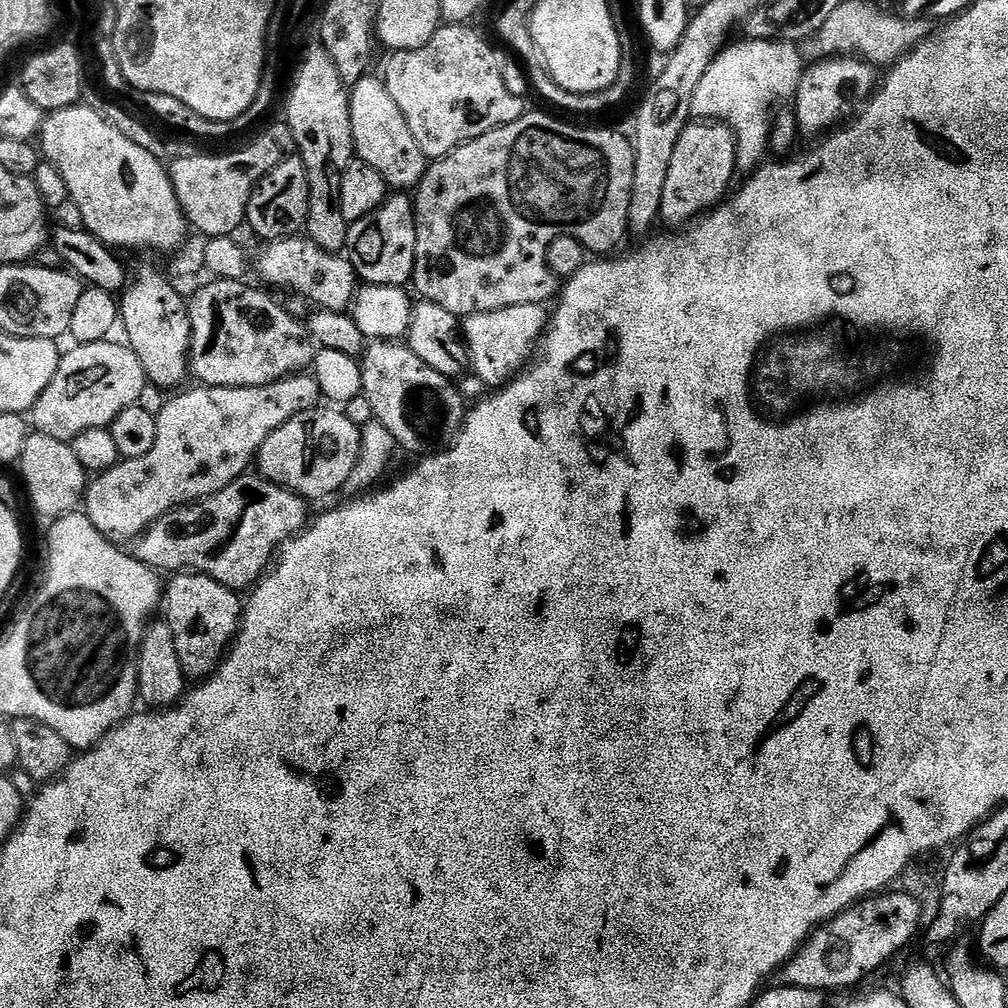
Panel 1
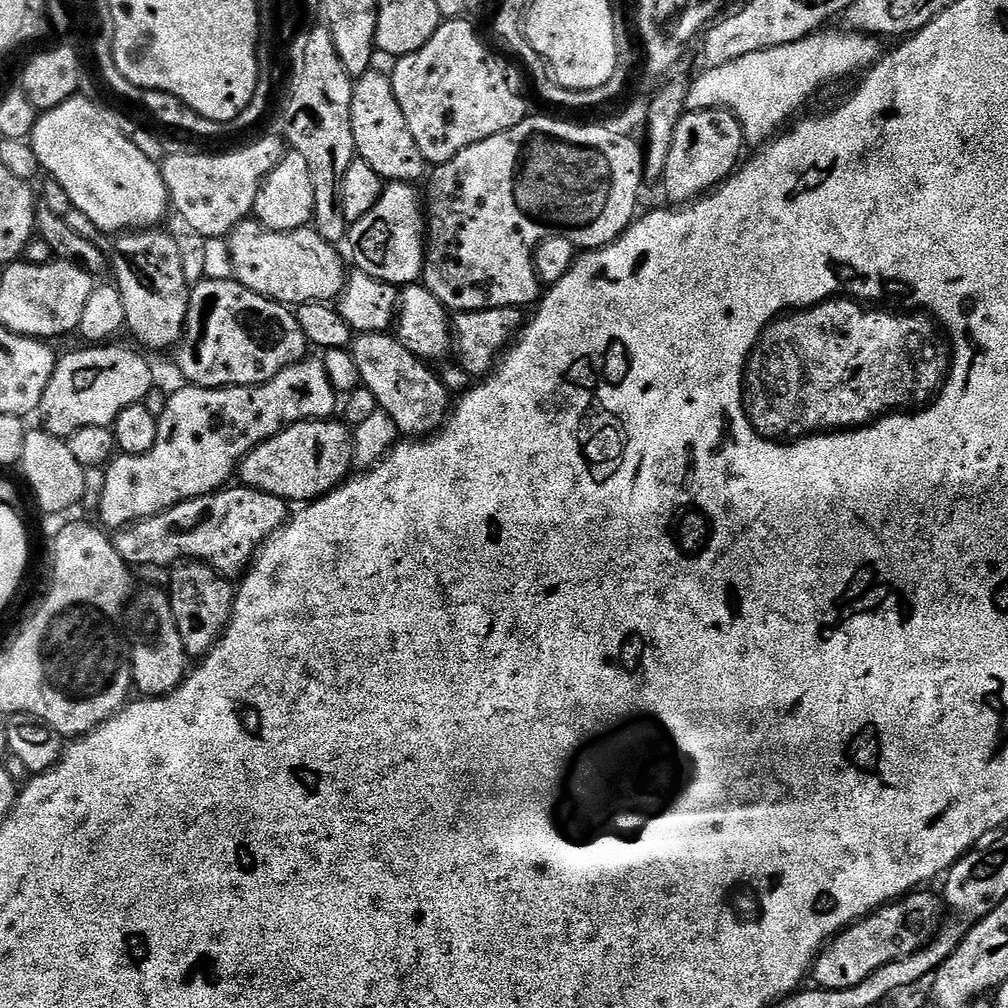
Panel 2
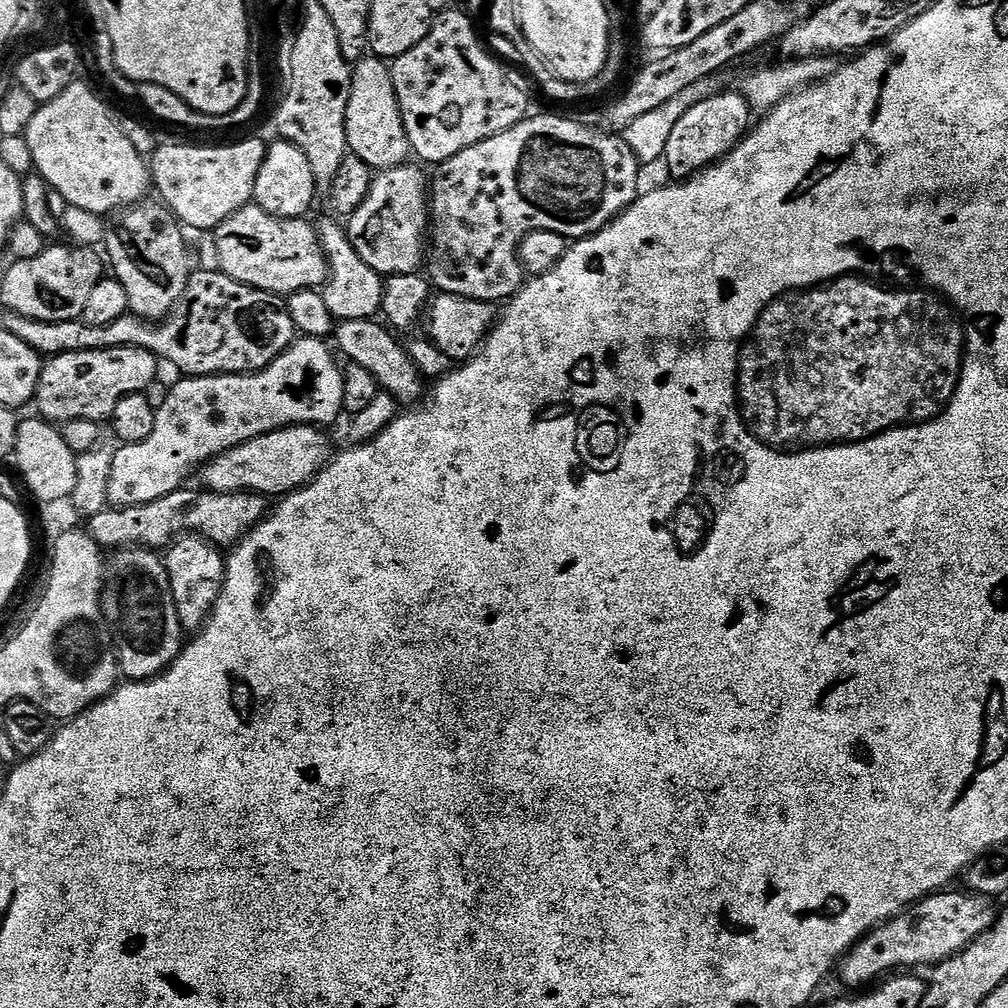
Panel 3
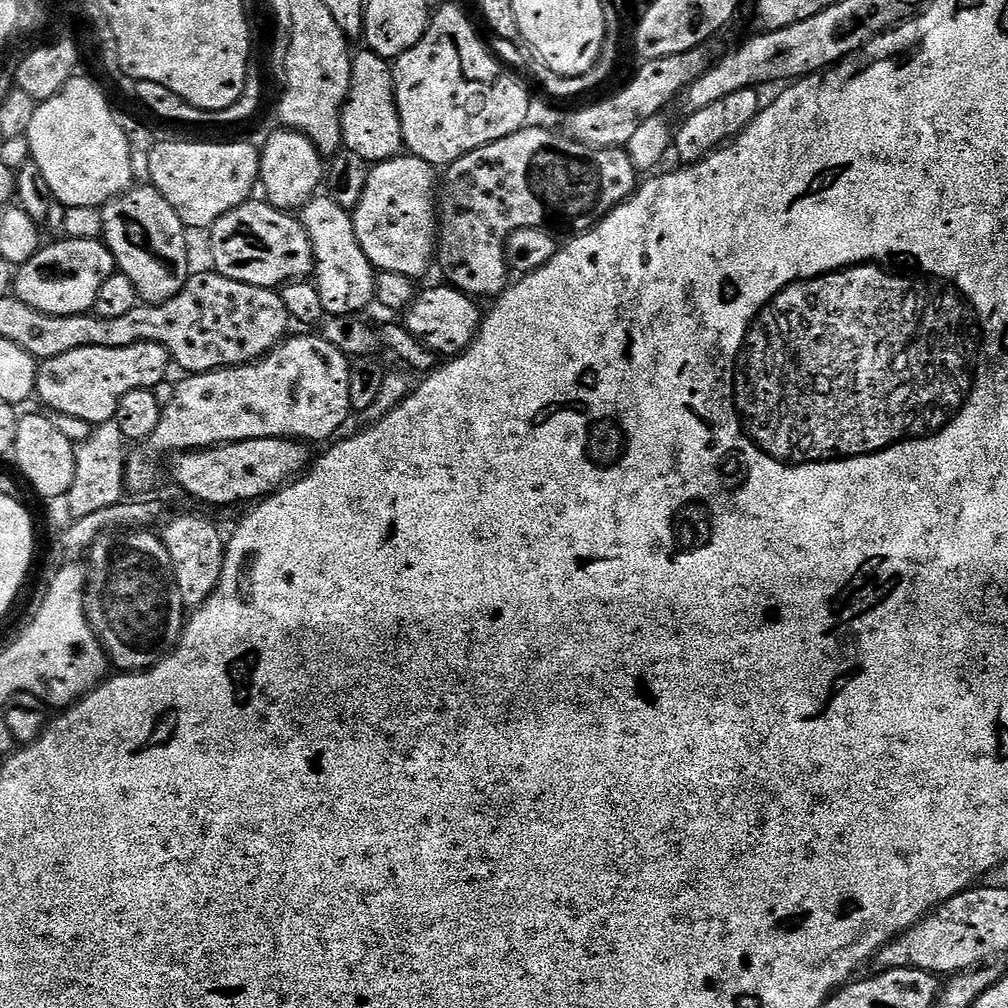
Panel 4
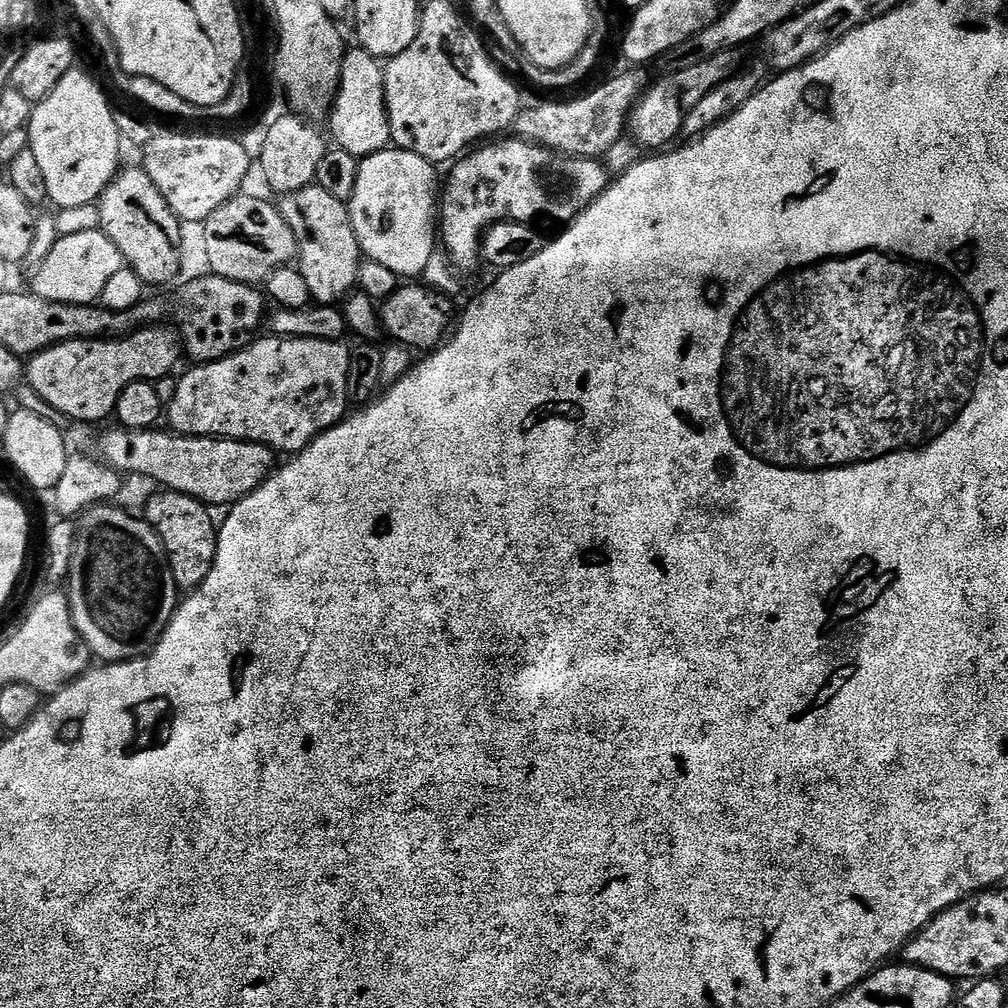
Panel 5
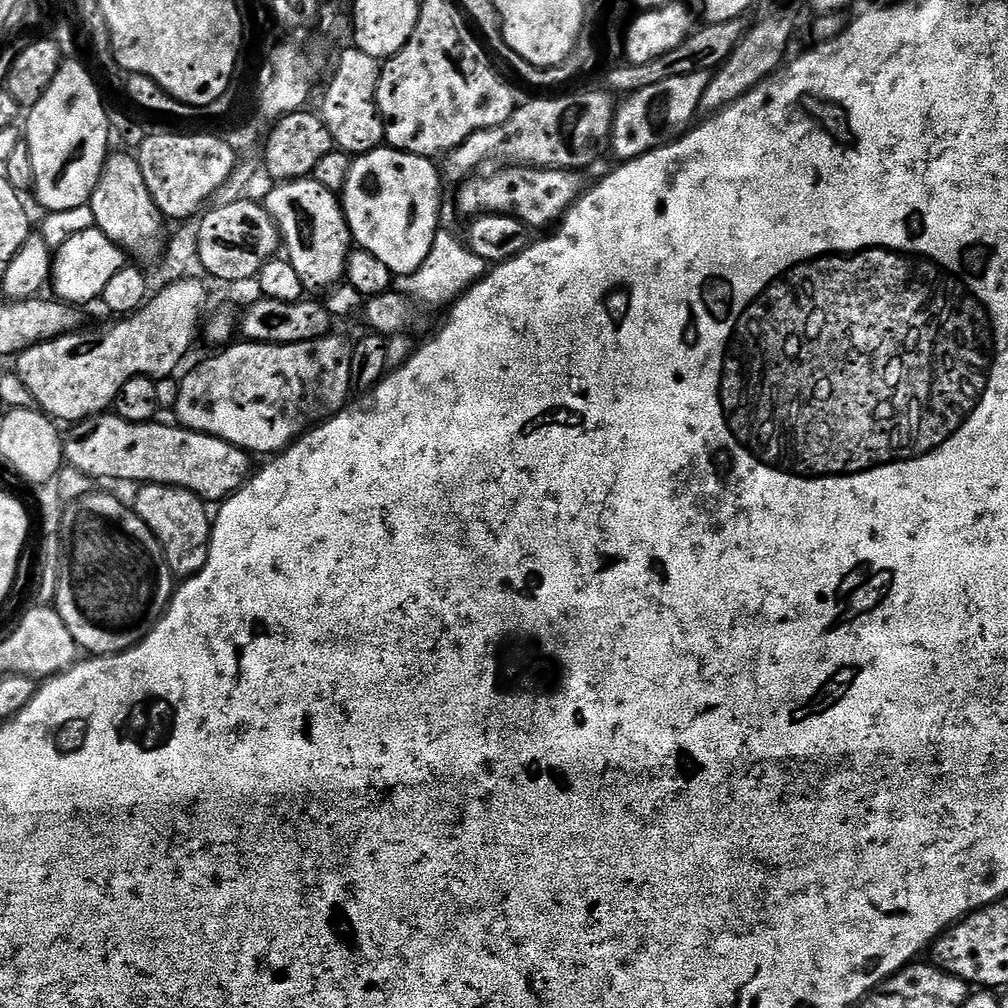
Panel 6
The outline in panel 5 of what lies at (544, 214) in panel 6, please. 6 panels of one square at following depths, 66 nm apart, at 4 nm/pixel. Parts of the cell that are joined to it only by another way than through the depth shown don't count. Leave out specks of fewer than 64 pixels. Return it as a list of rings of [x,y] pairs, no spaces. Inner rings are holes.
[[[511,139],[490,142],[461,155],[451,165],[453,168],[448,181],[446,179],[443,181],[442,195],[438,200],[438,236],[442,241],[444,256],[452,267],[461,273],[472,272],[479,264],[482,264],[484,233],[492,225],[505,222],[527,224],[535,221],[534,218],[539,212],[552,212],[554,219],[571,222],[579,213],[586,211],[610,183],[609,169],[607,167],[604,169],[599,159],[587,156],[567,156],[544,148],[540,144],[531,144],[529,140]]]

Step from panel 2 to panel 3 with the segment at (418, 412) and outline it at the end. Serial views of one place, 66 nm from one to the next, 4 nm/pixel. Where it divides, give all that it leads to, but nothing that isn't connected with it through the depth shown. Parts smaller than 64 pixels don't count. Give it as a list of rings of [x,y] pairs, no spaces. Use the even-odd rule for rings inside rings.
[[[375,319],[339,321],[334,328],[335,347],[338,352],[340,347],[339,355],[344,355],[345,361],[362,366],[362,370],[369,372],[379,382],[381,389],[392,395],[401,405],[415,405],[425,395],[426,380],[408,357],[405,347],[396,342],[397,337],[383,323],[376,323],[380,322]],[[420,395],[422,396],[419,398]]]

